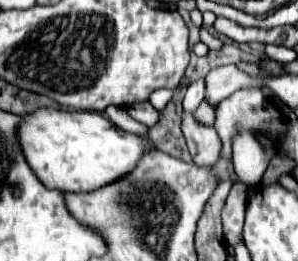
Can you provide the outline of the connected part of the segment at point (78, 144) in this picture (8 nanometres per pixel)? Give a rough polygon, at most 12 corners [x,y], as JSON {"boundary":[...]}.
{"boundary":[[94,111],[22,117],[26,161],[48,189],[128,177],[156,145]]}

